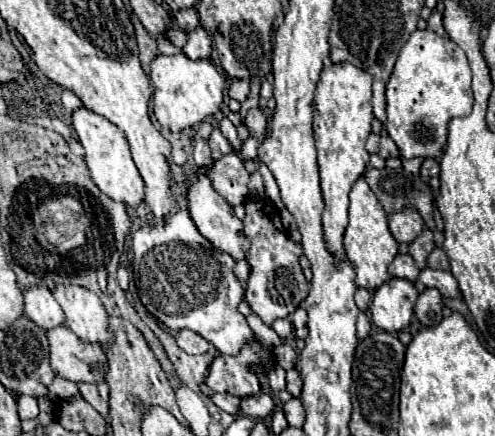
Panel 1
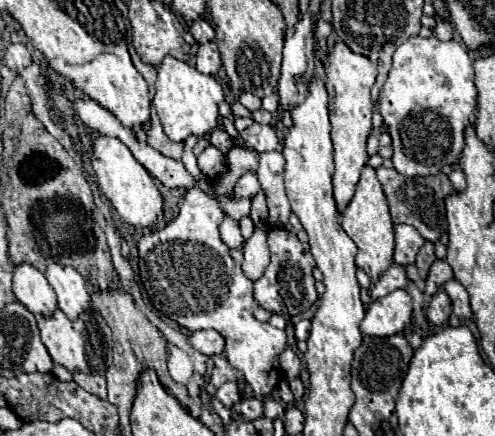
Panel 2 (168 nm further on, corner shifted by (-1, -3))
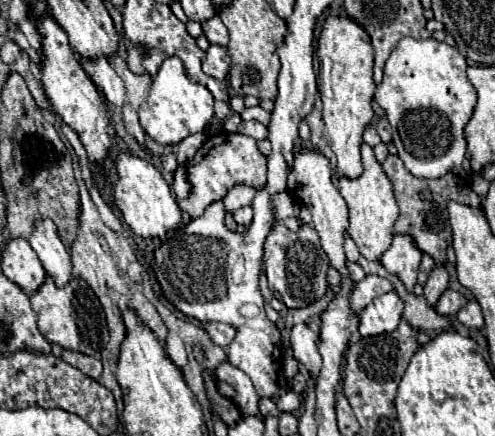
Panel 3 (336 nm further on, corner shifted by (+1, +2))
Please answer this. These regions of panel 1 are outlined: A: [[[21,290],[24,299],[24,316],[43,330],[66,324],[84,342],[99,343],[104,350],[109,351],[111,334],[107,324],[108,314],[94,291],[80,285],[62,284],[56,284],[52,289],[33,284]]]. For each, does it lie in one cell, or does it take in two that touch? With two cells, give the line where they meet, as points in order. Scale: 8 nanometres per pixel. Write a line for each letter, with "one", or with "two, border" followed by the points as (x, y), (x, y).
A: two, border (51, 289), (56, 302), (62, 310), (65, 323)

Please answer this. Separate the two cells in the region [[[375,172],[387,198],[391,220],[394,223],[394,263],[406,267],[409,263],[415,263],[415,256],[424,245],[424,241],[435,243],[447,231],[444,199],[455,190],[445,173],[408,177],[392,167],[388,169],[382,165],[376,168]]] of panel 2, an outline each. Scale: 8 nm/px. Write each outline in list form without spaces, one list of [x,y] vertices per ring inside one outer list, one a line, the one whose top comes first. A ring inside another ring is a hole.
[[[379,166],[375,169],[377,178],[387,198],[391,220],[394,225],[408,224],[414,226],[425,241],[435,243],[447,231],[444,199],[454,193],[448,175],[438,173],[431,176],[408,177],[394,168]]]
[[[408,224],[394,225],[395,252],[394,263],[406,267],[409,263],[415,263],[415,256],[424,245],[424,238],[414,226]]]

